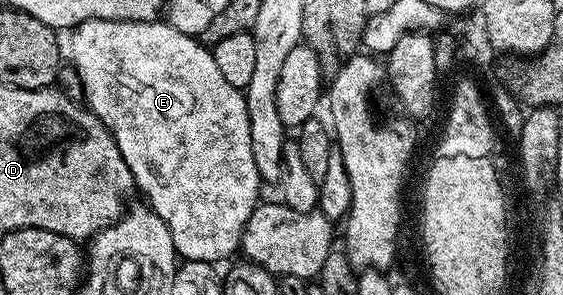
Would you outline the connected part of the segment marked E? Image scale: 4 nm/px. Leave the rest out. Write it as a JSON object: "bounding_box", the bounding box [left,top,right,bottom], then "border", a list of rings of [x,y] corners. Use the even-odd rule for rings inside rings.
{"bounding_box":[70,20,261,265],"border":[[[87,20],[80,24],[78,27],[74,28],[70,32],[71,36],[71,59],[75,64],[73,64],[73,70],[79,77],[81,84],[82,94],[87,94],[86,102],[89,104],[90,110],[99,113],[101,112],[101,118],[109,130],[111,135],[117,141],[117,149],[121,149],[121,157],[125,157],[125,165],[129,165],[129,173],[133,173],[135,178],[135,186],[137,188],[138,194],[144,195],[146,202],[149,204],[152,211],[157,213],[157,217],[161,217],[161,221],[165,221],[165,225],[169,229],[169,233],[173,237],[173,245],[175,246],[176,256],[180,260],[186,261],[192,259],[193,261],[205,261],[206,263],[215,265],[218,264],[218,259],[227,259],[230,257],[234,251],[238,252],[240,250],[241,244],[243,242],[243,230],[245,225],[249,221],[249,217],[253,213],[253,209],[259,206],[261,202],[261,196],[259,196],[259,187],[261,188],[261,180],[259,174],[257,173],[257,164],[253,161],[253,141],[249,137],[249,109],[247,108],[247,97],[246,94],[240,88],[229,85],[229,81],[225,81],[225,76],[217,70],[217,61],[213,61],[211,56],[212,48],[204,47],[202,43],[199,42],[198,38],[181,33],[177,29],[173,29],[166,23],[166,21],[158,21],[155,23],[138,23],[137,21],[123,21],[123,20]]]}

